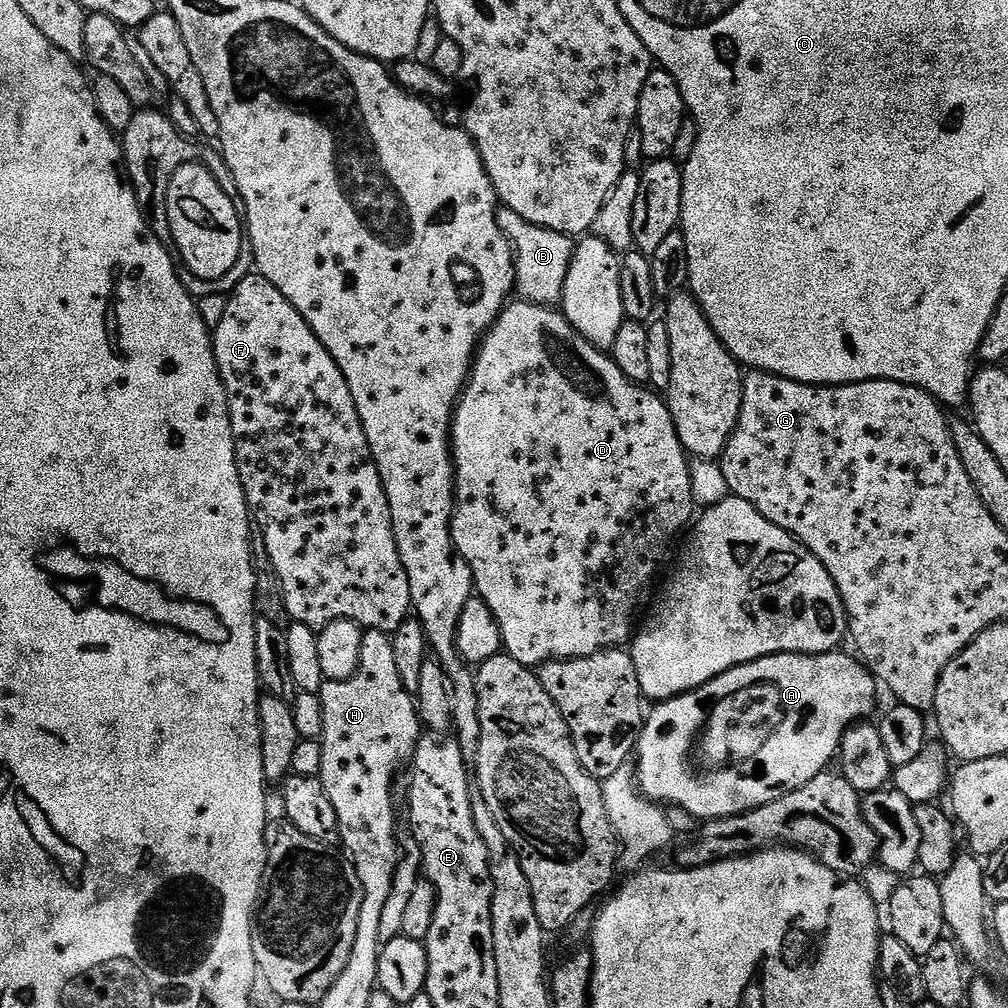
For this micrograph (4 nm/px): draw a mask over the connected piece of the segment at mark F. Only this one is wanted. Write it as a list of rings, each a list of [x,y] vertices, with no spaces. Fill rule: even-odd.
[[[259,274],[245,278],[228,296],[226,314],[214,329],[212,351],[216,353],[216,364],[220,368],[220,377],[224,379],[224,389],[228,395],[228,413],[234,434],[238,474],[242,490],[246,494],[248,511],[254,514],[255,523],[266,542],[270,562],[274,562],[274,570],[280,580],[280,589],[289,617],[295,623],[305,624],[317,630],[326,627],[335,619],[350,619],[364,630],[392,634],[396,628],[402,626],[404,620],[409,619],[412,612],[410,578],[406,578],[406,570],[398,554],[392,529],[390,502],[384,493],[382,478],[378,474],[378,466],[374,462],[370,446],[366,442],[366,430],[358,418],[354,394],[350,394],[350,386],[342,370],[336,365],[323,342],[314,334],[314,330],[310,330],[298,309],[265,276]]]

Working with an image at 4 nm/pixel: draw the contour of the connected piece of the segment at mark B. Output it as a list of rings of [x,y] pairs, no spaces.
[[[503,206],[496,209],[496,221],[504,237],[512,241],[512,257],[516,263],[515,291],[519,299],[530,304],[559,305],[564,298],[566,274],[570,270],[572,255],[576,252],[573,237],[558,230],[534,226],[534,222],[526,222],[522,214],[514,214],[514,210]]]

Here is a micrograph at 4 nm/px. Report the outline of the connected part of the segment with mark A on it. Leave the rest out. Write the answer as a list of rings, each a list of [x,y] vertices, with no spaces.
[[[844,650],[835,652],[823,652],[817,656],[804,656],[800,652],[783,652],[777,656],[763,656],[752,660],[748,664],[739,664],[736,668],[726,670],[720,676],[715,676],[710,682],[706,682],[701,688],[695,688],[692,692],[683,692],[682,695],[672,700],[661,700],[656,708],[647,713],[644,728],[640,731],[640,743],[636,745],[634,753],[634,767],[636,779],[640,785],[640,791],[649,800],[659,802],[664,806],[681,808],[688,811],[700,822],[706,820],[721,820],[727,816],[743,816],[746,812],[753,812],[767,804],[773,804],[778,798],[806,786],[810,778],[825,771],[828,764],[837,759],[842,738],[854,724],[869,719],[868,716],[876,708],[877,677],[868,671],[867,667],[855,655],[847,656]]]

